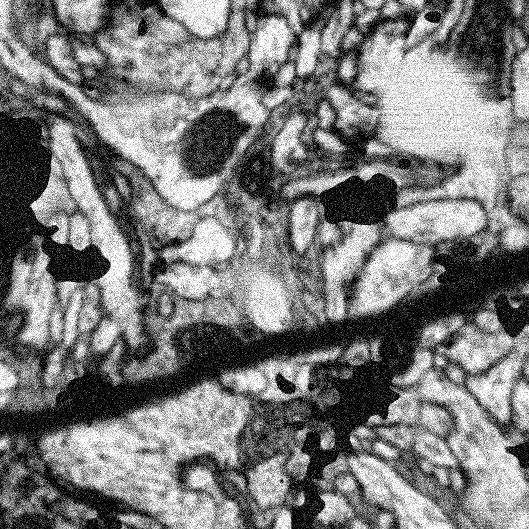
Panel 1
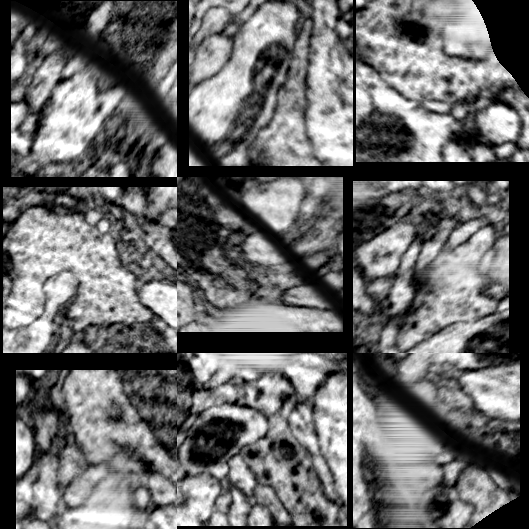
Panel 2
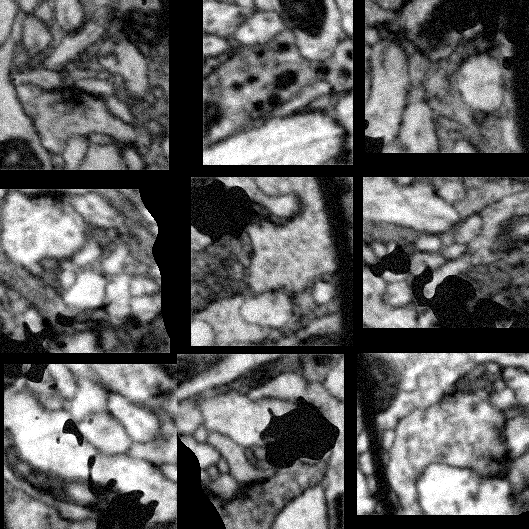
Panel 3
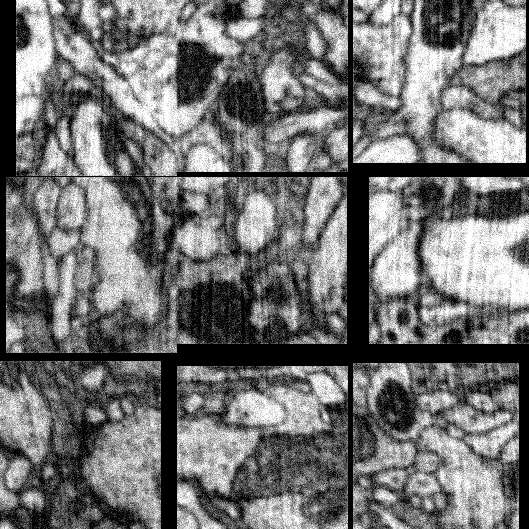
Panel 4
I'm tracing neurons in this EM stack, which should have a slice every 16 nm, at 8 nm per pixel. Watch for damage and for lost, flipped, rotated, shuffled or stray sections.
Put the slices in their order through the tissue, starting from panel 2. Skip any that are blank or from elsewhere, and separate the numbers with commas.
2, 4, 3, 1

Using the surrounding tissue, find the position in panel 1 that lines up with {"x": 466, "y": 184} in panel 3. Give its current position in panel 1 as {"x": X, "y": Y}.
{"x": 331, "y": 485}

